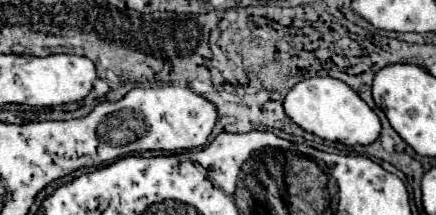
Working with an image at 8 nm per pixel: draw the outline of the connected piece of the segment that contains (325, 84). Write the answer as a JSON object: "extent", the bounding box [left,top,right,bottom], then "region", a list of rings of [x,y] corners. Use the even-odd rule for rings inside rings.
{"extent":[285,77,381,145],"region":[[[313,77],[297,83],[285,97],[285,113],[305,131],[345,145],[371,145],[381,133],[377,113],[343,81],[333,77]]]}

